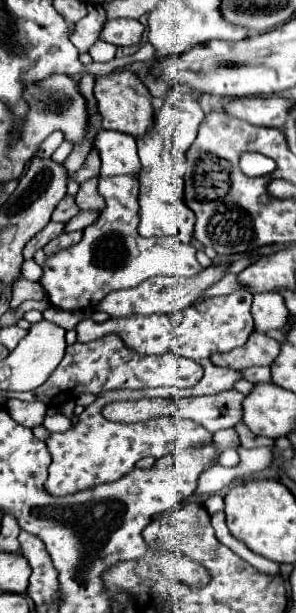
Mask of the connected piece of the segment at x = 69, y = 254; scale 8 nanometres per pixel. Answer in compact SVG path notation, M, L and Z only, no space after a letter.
M115 176L115 178L101 178L99 180L99 194L105 198L105 208L95 224L83 230L83 238L79 244L61 250L61 254L49 254L43 264L43 274L39 284L43 286L45 294L49 296L51 306L61 310L85 310L97 306L109 292L113 290L127 290L139 286L151 276L195 276L201 270L201 264L195 258L195 248L191 244L175 242L175 238L141 238L137 234L139 226L139 184L135 178L129 176Z

